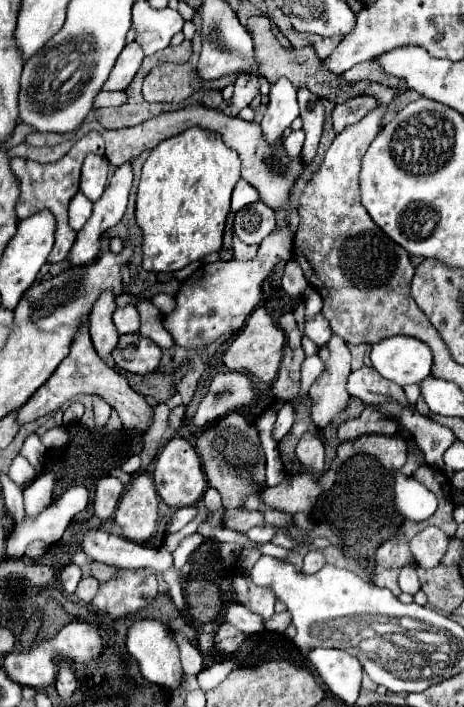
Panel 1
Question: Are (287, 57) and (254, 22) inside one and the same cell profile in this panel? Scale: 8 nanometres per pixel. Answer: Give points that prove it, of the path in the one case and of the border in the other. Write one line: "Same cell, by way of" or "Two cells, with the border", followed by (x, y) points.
Same cell, by way of (269, 46)

